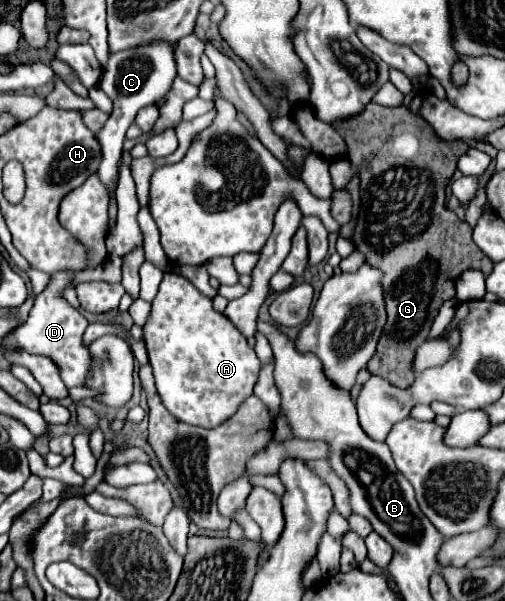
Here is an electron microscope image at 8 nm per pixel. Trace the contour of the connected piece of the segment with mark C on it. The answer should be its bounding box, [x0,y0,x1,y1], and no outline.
[96,43,178,191]

